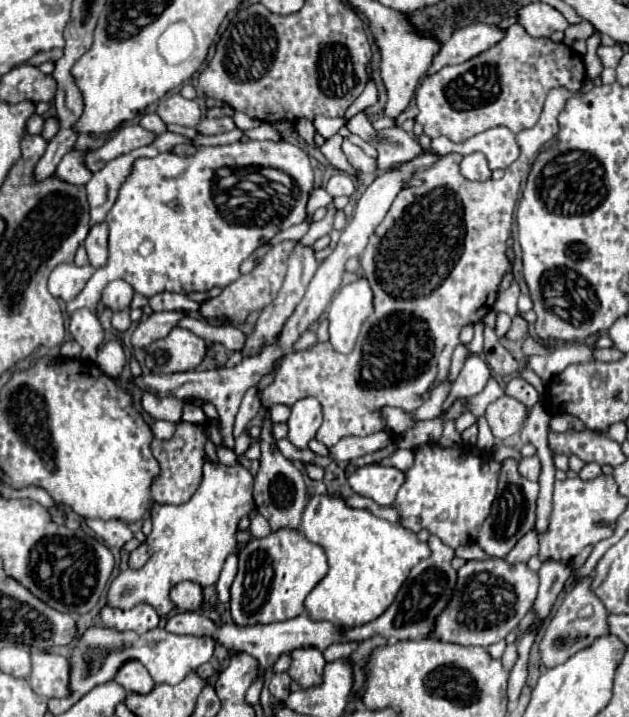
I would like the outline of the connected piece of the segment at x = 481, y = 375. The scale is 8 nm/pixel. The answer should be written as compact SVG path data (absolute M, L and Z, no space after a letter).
M480 356L468 358L464 362L464 368L462 368L460 376L456 378L456 382L450 388L446 402L442 404L442 412L446 412L446 408L450 408L450 404L454 404L454 400L470 398L470 396L476 396L478 392L482 392L482 388L490 380L490 376L492 376L490 368Z

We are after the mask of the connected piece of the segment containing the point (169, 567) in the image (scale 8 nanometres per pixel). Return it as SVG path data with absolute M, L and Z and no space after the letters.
M206 456L204 458L202 482L200 482L198 490L194 492L194 496L188 502L178 504L178 506L174 506L174 504L154 504L150 508L150 516L152 516L154 528L148 534L146 544L150 546L152 556L142 568L124 570L110 582L108 596L106 596L108 606L110 608L120 608L120 610L132 610L138 604L150 604L158 612L158 616L168 616L170 612L176 610L174 602L170 600L170 590L178 582L190 580L190 582L196 582L200 586L216 584L226 556L236 550L236 530L238 530L236 526L238 526L238 520L254 510L252 486L254 486L254 478L242 464L234 464L234 466L214 464Z

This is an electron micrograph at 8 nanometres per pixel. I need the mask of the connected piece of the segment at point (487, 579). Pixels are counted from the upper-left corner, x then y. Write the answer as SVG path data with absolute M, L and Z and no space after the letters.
M500 558L470 560L458 570L458 582L454 596L446 606L446 612L438 616L434 632L430 636L460 646L490 646L504 640L526 616L538 594L538 574L526 564L510 564Z

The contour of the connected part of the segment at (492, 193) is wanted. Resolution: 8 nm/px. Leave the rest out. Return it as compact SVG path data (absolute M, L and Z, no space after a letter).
M520 142L522 152L518 160L506 168L500 180L466 180L460 174L460 154L446 154L430 168L414 172L414 178L422 180L422 184L400 190L386 218L378 224L368 246L364 248L364 254L360 256L360 266L374 292L374 314L362 324L356 348L344 356L328 354L328 350L320 350L320 344L316 344L308 350L284 356L274 372L272 384L258 392L262 406L292 406L306 396L314 396L322 404L324 416L316 440L328 448L344 436L366 436L384 430L386 420L378 416L378 408L396 406L404 412L416 410L430 394L430 388L436 388L442 384L442 380L446 380L452 352L460 344L458 334L462 326L484 320L494 306L502 276L510 270L510 262L506 258L506 240L510 238L512 214L522 176L530 170L528 154L534 154L530 152L532 146L538 144Z

